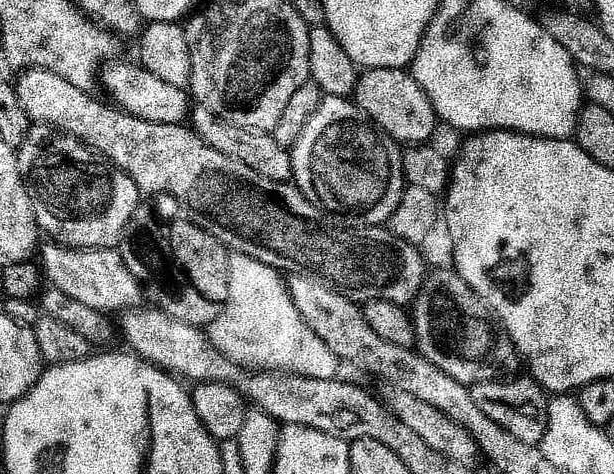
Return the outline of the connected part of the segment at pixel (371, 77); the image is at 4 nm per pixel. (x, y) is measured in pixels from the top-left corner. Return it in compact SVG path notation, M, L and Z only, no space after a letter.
M366 70L358 79L356 99L358 106L387 134L405 144L426 144L440 127L438 113L434 111L432 100L420 88L413 73L406 70Z

